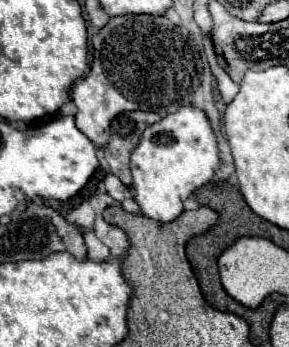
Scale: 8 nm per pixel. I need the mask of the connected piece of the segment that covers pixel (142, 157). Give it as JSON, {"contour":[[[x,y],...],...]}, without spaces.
{"contour":[[[183,106],[183,110],[147,126],[137,148],[131,152],[133,200],[139,204],[143,216],[161,224],[173,222],[181,216],[183,202],[193,194],[193,190],[211,180],[215,166],[219,166],[217,142],[205,112]]]}

